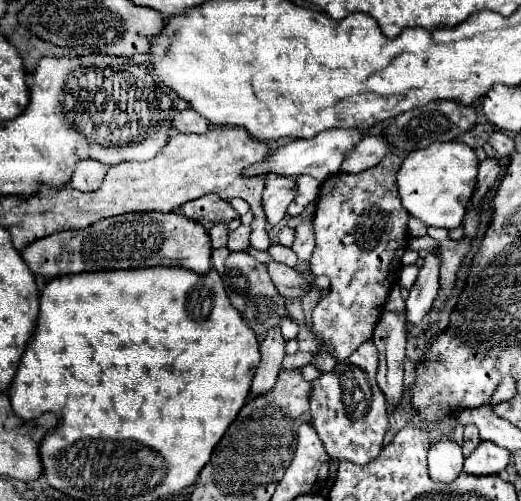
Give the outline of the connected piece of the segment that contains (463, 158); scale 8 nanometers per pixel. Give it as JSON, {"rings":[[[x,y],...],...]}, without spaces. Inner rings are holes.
{"rings":[[[442,142],[432,144],[426,150],[410,152],[398,172],[398,192],[402,206],[410,212],[410,216],[420,218],[428,226],[446,230],[458,228],[466,212],[466,202],[470,200],[476,186],[478,166],[480,162],[476,152],[464,142]]]}

